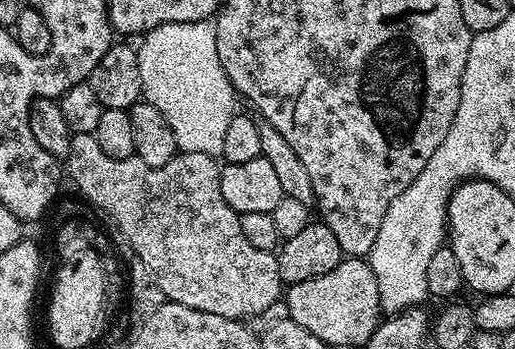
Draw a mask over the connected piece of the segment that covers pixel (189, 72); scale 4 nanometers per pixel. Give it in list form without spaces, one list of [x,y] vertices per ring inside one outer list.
[[[214,21],[166,22],[148,30],[138,43],[143,98],[173,128],[179,150],[221,155],[225,132],[237,113],[237,91],[217,56]]]

